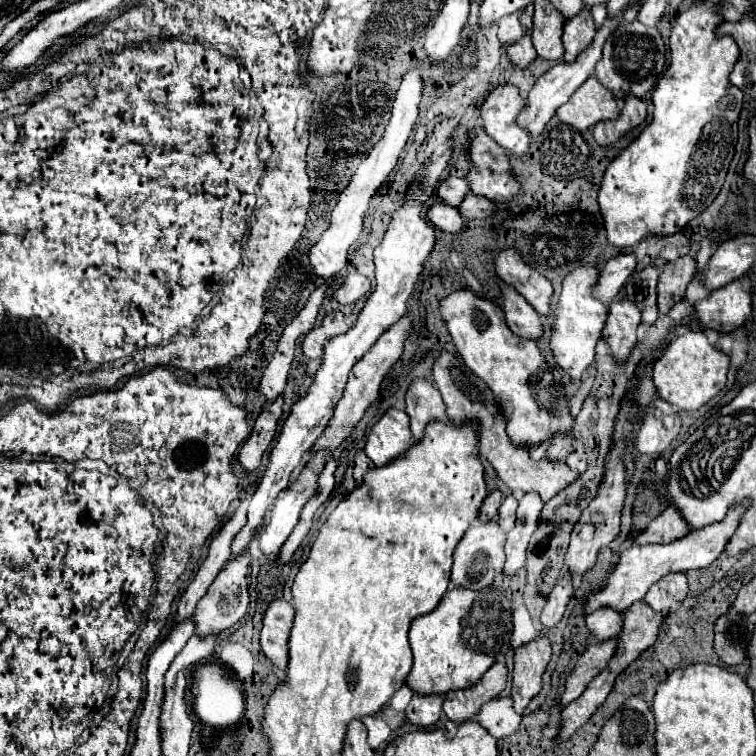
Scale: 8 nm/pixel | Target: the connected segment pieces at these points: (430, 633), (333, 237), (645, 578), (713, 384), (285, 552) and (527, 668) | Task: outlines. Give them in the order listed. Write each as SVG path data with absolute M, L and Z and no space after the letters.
M452 587L440 601L434 613L422 615L414 619L410 627L410 647L414 651L414 665L406 677L406 685L416 693L448 693L454 689L466 689L496 663L498 655L506 655L510 651L510 637L512 637L512 609L504 609L502 603L492 603L490 597L494 595L494 587L486 591L470 591L466 587Z
M412 69L412 71L408 71L404 75L402 85L400 85L400 89L396 93L396 99L394 99L394 105L392 105L392 117L390 117L390 123L388 123L388 127L384 131L384 137L368 151L368 155L356 167L356 173L352 175L352 181L348 183L348 187L338 197L338 203L336 203L336 207L332 211L332 217L330 217L330 227L324 231L320 241L310 249L310 265L312 265L314 275L330 279L330 277L334 277L336 273L340 273L346 267L348 249L360 237L362 221L364 221L368 203L370 203L372 195L376 193L376 189L384 183L388 173L396 167L396 161L398 161L398 157L400 157L400 153L402 153L402 149L404 149L404 145L406 145L406 141L408 141L408 137L412 133L412 125L416 123L416 117L418 117L420 97L422 97L420 71Z
M746 499L746 503L738 503L738 505L730 507L730 511L726 513L726 519L722 519L720 523L706 525L700 531L692 531L686 537L676 539L672 543L650 543L650 545L630 547L628 551L622 553L620 563L616 565L616 569L610 573L610 577L606 581L606 587L588 597L586 613L592 613L604 605L610 605L618 611L626 611L632 603L642 601L644 595L648 593L648 589L656 581L660 581L664 575L668 575L670 571L686 573L690 569L704 569L704 567L712 565L726 549L730 535L734 535L734 531L738 529L738 519L742 517L742 511L746 511L746 507L750 507L750 499Z
M686 331L684 335L670 341L664 355L654 365L654 385L658 395L674 405L676 409L696 411L706 405L712 397L720 393L726 385L726 375L730 367L730 357L720 349L712 347L702 331Z
M330 461L330 463L324 467L322 475L318 477L318 487L316 487L314 495L306 501L298 525L294 527L292 535L288 537L288 541L284 543L284 547L282 547L282 551L280 551L280 557L278 557L280 563L288 563L288 561L292 559L294 551L298 549L298 545L302 543L302 539L306 537L306 533L308 533L308 529L310 529L310 525L312 525L312 517L314 517L316 509L330 499L330 495L332 495L332 491L334 491L334 481L336 481L336 479L334 479L334 471L336 471L336 463Z
M536 637L528 645L522 645L514 653L514 673L512 673L512 701L514 711L522 715L528 703L542 689L542 675L550 663L552 647L546 637Z

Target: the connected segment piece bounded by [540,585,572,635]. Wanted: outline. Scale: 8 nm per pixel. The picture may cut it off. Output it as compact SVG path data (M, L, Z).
M559 585L552 589L548 595L548 603L546 603L546 607L542 611L542 617L540 617L540 621L544 625L540 635L548 635L548 629L556 627L562 621L562 617L566 613L566 605L570 603L571 597L572 591L566 591L566 588Z

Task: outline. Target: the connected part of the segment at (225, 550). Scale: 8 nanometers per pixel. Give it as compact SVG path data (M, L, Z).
M258 483L248 487L248 497L238 505L238 509L234 511L234 515L222 525L222 529L212 537L210 547L208 547L208 557L204 559L204 563L200 565L194 581L188 585L188 589L182 593L180 601L178 601L178 615L176 621L192 617L196 603L206 595L208 587L212 585L212 581L216 579L216 575L220 573L220 569L230 561L232 555L232 541L238 535L238 531L242 531L242 527L246 525L246 507L250 501L250 495L254 493L254 487Z

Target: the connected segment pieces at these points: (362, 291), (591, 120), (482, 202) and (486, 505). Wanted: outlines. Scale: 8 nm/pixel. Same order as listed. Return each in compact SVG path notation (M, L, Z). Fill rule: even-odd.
M352 271L344 277L342 285L334 293L334 299L342 305L350 305L350 303L356 303L360 297L364 297L368 291L370 291L370 279Z
M590 77L574 91L568 103L558 107L556 115L562 123L578 131L586 131L602 119L616 119L618 111L620 105L616 97L610 95L610 91L600 85L596 77Z
M468 193L464 197L464 201L460 203L458 211L460 211L460 215L464 219L490 219L496 213L496 205L490 199L486 199L486 197Z
M498 489L490 491L490 493L488 493L488 497L484 499L482 507L480 507L480 513L482 513L482 517L484 517L484 519L492 519L492 517L498 513L498 507L500 507L500 503L502 503L502 493L500 493Z

